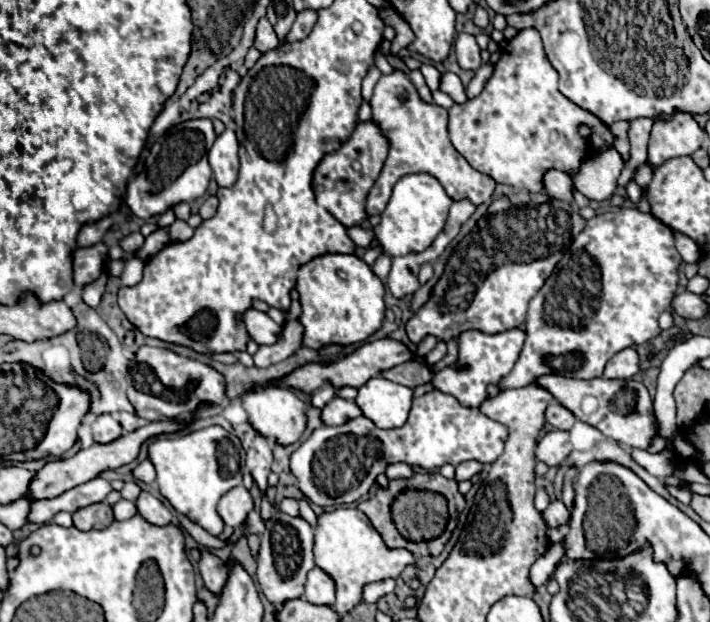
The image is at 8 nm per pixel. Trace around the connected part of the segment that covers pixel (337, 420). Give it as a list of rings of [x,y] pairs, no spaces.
[[[333,397],[323,409],[321,419],[325,425],[343,425],[349,419],[355,419],[361,415],[361,409],[355,405],[355,401],[345,401],[339,397]]]

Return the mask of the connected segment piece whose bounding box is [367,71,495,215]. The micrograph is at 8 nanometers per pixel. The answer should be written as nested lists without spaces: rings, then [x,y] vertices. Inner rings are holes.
[[[395,71],[391,75],[381,75],[381,79],[375,85],[375,93],[369,101],[373,109],[373,123],[379,127],[379,131],[387,137],[389,141],[389,155],[385,159],[385,165],[381,169],[379,179],[375,181],[373,189],[369,191],[367,197],[367,215],[381,215],[389,197],[393,185],[407,173],[429,173],[435,177],[445,193],[453,201],[471,201],[473,205],[481,205],[491,199],[495,191],[495,181],[473,169],[463,155],[455,151],[455,147],[449,141],[447,133],[447,109],[439,107],[433,103],[425,103],[415,85],[409,81],[409,77],[401,71]]]

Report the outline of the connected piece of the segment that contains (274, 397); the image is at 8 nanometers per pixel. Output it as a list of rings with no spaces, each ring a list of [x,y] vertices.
[[[261,387],[257,391],[249,391],[243,395],[243,409],[249,415],[249,423],[253,429],[267,437],[275,439],[279,445],[293,445],[299,441],[307,427],[307,415],[305,415],[305,403],[297,397],[297,393],[291,393],[291,389],[283,387]]]

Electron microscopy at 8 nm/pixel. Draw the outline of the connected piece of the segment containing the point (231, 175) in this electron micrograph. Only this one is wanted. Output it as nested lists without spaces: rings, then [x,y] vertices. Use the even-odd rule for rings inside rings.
[[[225,129],[209,151],[209,165],[213,169],[219,187],[231,187],[237,181],[237,173],[239,173],[237,151],[239,151],[239,143],[235,131]]]

